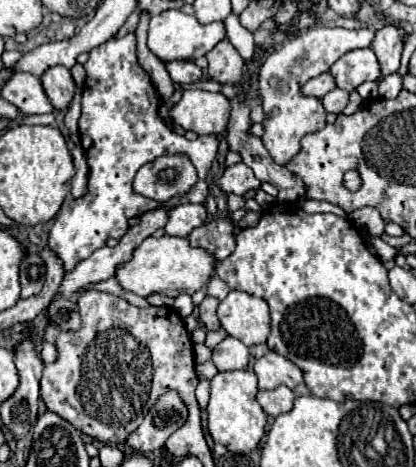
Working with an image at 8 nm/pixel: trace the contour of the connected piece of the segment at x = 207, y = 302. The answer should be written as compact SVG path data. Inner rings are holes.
M206 296L204 302L200 304L200 322L204 324L206 330L218 330L220 328L220 320L216 316L218 304L220 304L220 300L214 296Z

